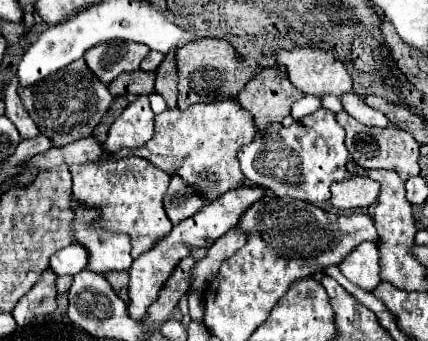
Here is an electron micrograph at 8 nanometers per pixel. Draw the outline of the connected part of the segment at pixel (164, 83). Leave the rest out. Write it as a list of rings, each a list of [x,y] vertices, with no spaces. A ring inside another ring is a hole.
[[[170,50],[156,70],[156,92],[166,100],[168,108],[176,108],[178,96],[178,76],[176,76],[176,50]]]

